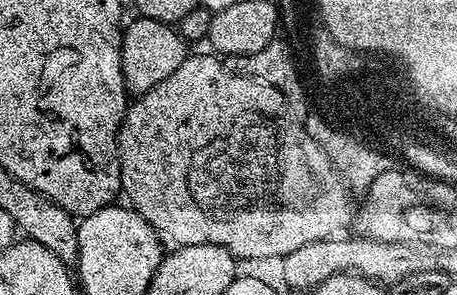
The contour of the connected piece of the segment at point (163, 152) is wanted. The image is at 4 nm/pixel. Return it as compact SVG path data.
M187 55L184 59L184 63L180 63L180 67L176 67L176 71L172 71L172 75L168 75L168 79L164 79L164 83L156 83L156 87L152 87L147 93L141 94L137 99L129 102L126 114L122 120L122 126L118 132L118 162L120 163L120 175L122 176L122 193L125 200L129 202L135 211L143 217L154 228L159 237L167 246L177 247L179 245L215 245L216 247L224 247L229 253L232 254L239 262L245 263L245 261L266 261L269 257L275 257L275 259L281 259L287 257L292 251L296 251L296 247L304 247L308 243L313 241L325 241L333 238L341 229L350 229L352 222L356 216L355 202L350 202L351 194L348 192L347 186L344 184L344 178L341 173L338 172L335 165L328 159L328 155L322 150L315 141L310 138L305 124L301 120L297 121L295 114L292 112L289 103L284 99L282 92L276 87L272 87L268 83L263 81L257 81L255 77L241 77L236 75L232 71L228 71L225 64L217 56L209 55L210 57L194 57L194 55Z

